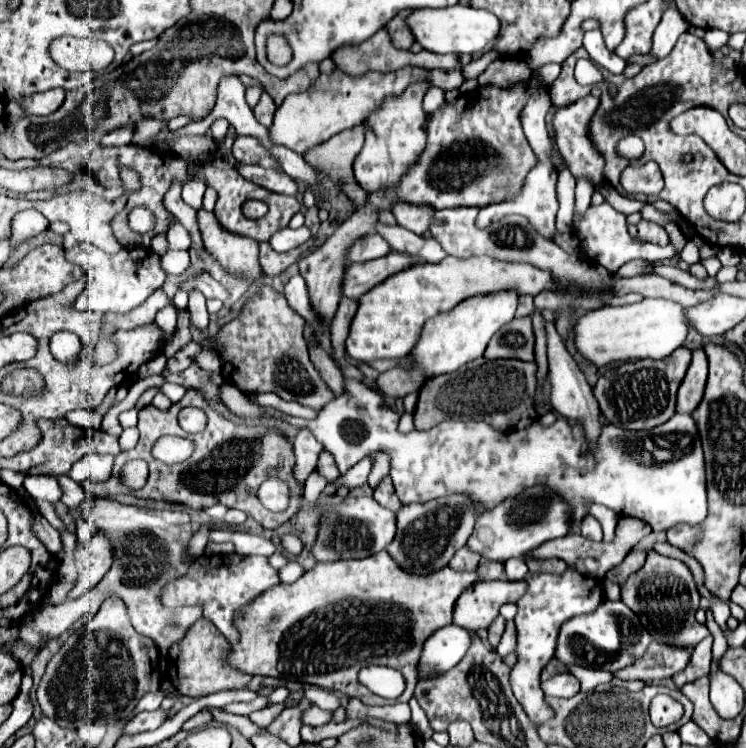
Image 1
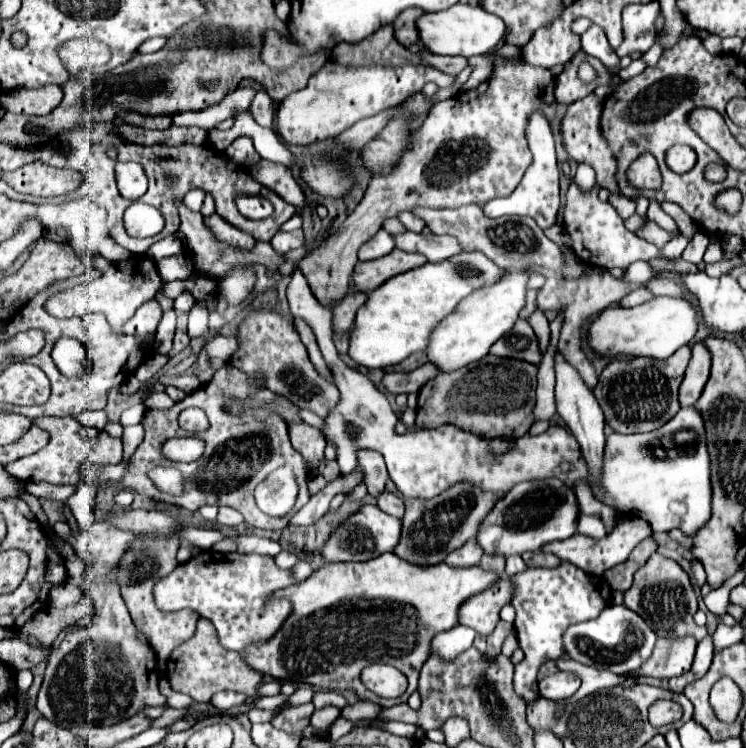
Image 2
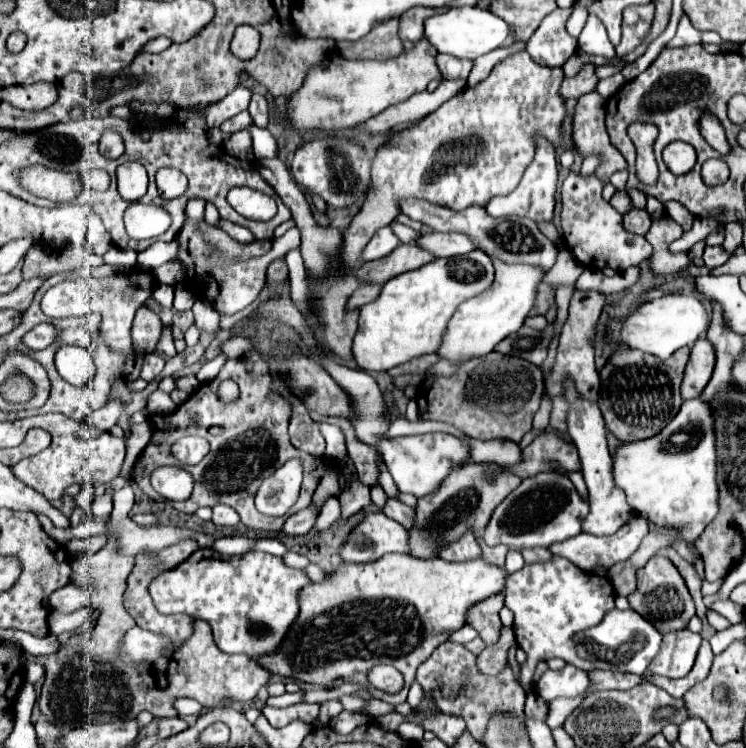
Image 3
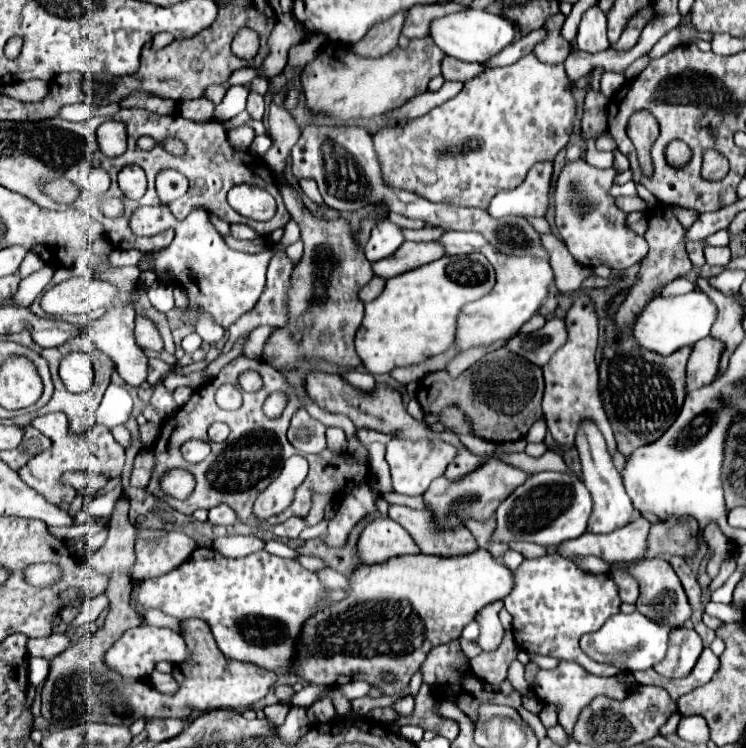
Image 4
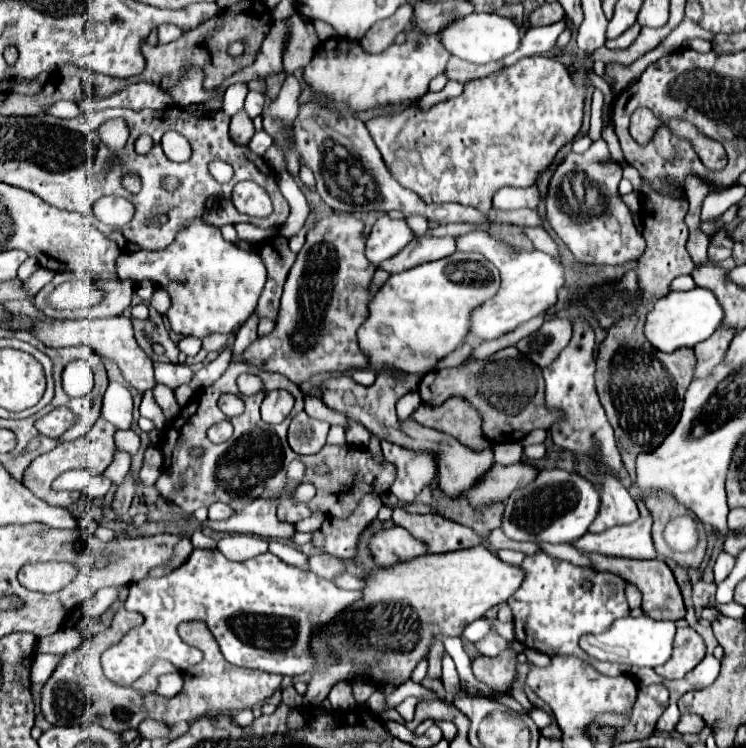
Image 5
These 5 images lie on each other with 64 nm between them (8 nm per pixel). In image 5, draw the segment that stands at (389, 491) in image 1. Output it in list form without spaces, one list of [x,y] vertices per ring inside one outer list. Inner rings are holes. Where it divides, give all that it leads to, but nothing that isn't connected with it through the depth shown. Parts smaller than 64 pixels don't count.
[[[394,508],[392,520],[406,528],[414,538],[422,540],[430,554],[456,552],[480,544],[480,536],[472,528],[440,514],[410,514],[404,508]]]

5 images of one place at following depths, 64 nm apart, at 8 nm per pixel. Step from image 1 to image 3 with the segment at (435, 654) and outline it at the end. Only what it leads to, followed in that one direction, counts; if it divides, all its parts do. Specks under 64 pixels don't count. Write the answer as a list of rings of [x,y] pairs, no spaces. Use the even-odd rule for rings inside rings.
[[[466,624],[466,626],[462,626],[458,632],[454,632],[454,634],[450,634],[450,638],[448,638],[448,642],[454,642],[454,644],[468,644],[470,640],[474,640],[474,628],[470,626],[470,624]]]

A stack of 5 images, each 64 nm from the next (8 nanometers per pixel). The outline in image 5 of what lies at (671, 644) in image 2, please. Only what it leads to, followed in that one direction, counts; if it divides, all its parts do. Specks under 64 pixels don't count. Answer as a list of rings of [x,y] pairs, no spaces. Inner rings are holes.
[[[678,628],[674,636],[674,652],[670,660],[658,668],[654,668],[660,676],[676,680],[684,678],[706,654],[706,646],[700,634],[694,628]]]

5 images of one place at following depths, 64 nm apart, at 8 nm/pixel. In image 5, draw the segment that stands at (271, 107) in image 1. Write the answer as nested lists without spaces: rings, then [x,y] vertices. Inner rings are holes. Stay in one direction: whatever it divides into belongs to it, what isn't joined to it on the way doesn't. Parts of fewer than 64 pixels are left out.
[[[248,92],[248,96],[246,96],[246,106],[244,106],[246,114],[248,114],[250,118],[260,116],[260,114],[262,114],[262,108],[264,108],[264,102],[266,102],[264,94],[260,94],[260,92]]]

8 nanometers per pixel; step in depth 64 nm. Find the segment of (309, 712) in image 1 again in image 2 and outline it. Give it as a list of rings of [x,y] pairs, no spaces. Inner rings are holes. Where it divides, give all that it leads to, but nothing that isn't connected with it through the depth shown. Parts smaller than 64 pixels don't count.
[[[326,706],[324,710],[314,710],[314,714],[310,716],[310,726],[314,726],[320,732],[326,732],[338,716],[340,716],[340,710],[334,706]]]

